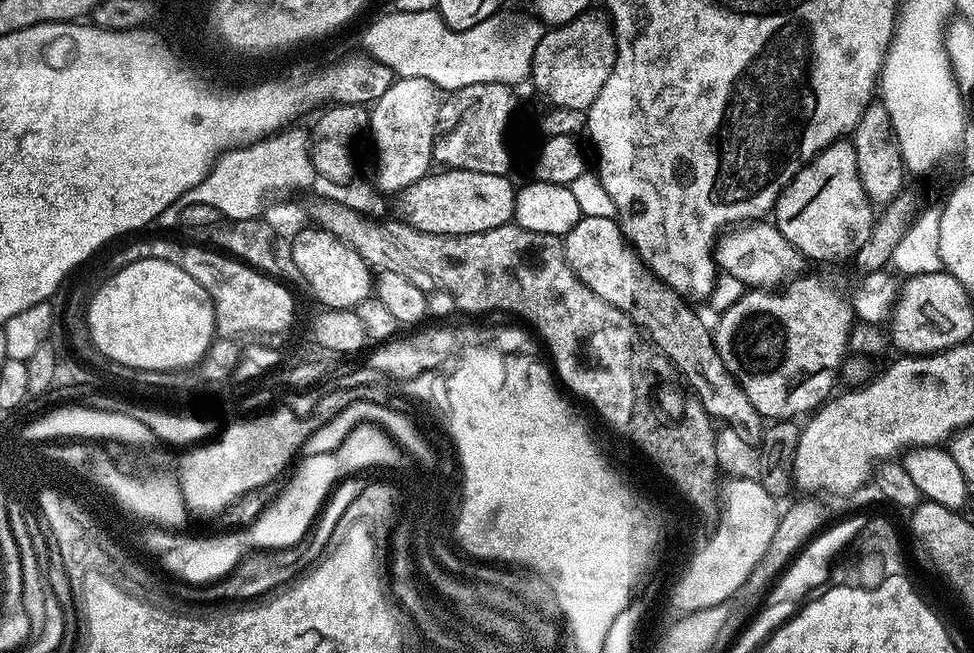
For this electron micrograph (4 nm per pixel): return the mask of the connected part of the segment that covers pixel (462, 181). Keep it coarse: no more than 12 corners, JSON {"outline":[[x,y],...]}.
{"outline":[[450,168],[402,194],[403,219],[430,234],[513,223],[508,176]]}

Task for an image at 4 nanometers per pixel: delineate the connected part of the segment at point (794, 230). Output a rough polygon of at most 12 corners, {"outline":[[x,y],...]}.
{"outline":[[851,139],[835,140],[776,200],[801,257],[855,257],[874,205]]}

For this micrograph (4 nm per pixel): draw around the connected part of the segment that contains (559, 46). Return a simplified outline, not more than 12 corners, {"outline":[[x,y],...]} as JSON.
{"outline":[[589,10],[549,27],[530,83],[554,108],[587,110],[616,61]]}

